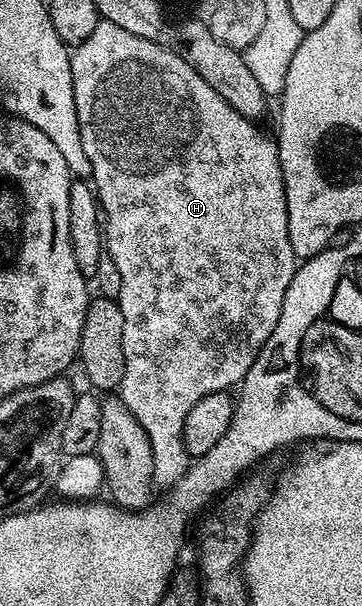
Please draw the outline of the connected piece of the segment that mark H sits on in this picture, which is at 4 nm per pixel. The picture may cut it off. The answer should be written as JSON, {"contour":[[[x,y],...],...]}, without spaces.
{"contour":[[[100,19],[98,26],[94,26],[94,34],[90,34],[86,42],[75,45],[70,55],[82,150],[86,150],[86,158],[90,158],[90,180],[102,209],[106,252],[122,276],[118,303],[122,310],[122,354],[126,358],[126,370],[122,374],[118,398],[146,430],[150,450],[154,450],[153,485],[160,487],[161,484],[161,489],[167,490],[182,479],[190,463],[184,445],[186,414],[190,414],[190,410],[194,410],[196,403],[206,394],[231,389],[244,379],[246,370],[254,366],[254,358],[258,358],[266,338],[270,338],[274,326],[278,326],[278,318],[282,314],[282,298],[286,298],[286,290],[296,273],[298,261],[290,246],[288,207],[280,155],[275,139],[271,135],[268,137],[259,128],[259,123],[238,114],[238,110],[231,108],[216,93],[214,86],[205,82],[185,60],[158,46],[153,40],[138,38],[138,34],[122,30],[122,26],[114,26],[114,22]]]}

